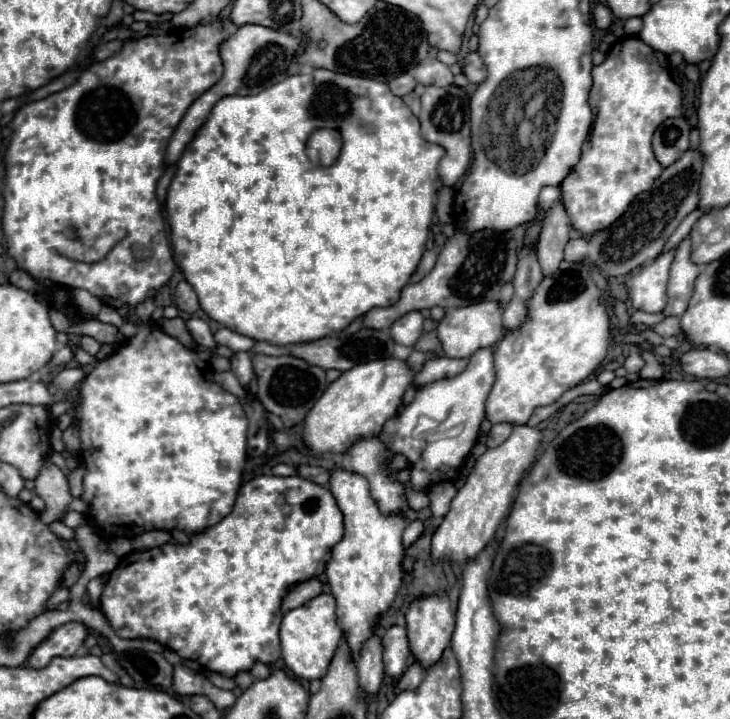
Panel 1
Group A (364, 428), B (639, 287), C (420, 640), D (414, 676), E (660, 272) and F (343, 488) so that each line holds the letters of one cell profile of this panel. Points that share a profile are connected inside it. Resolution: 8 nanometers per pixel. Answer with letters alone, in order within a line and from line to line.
A
B E
C
D
F

